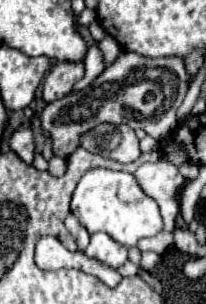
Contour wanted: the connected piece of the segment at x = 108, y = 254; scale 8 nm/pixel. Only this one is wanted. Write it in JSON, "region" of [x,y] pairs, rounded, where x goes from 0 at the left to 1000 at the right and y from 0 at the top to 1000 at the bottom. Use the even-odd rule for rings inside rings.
{"region":[[[456,766],[437,780],[437,806],[417,813],[408,832],[544,885],[573,885],[621,852],[621,819],[573,806],[563,793],[544,793],[515,766]]]}

